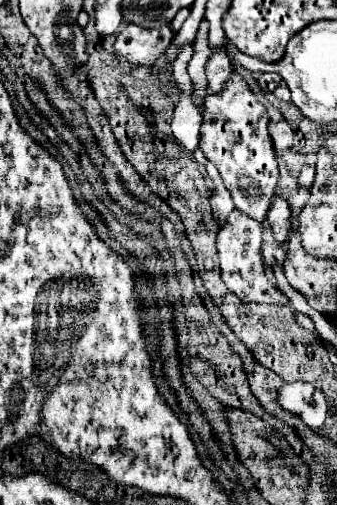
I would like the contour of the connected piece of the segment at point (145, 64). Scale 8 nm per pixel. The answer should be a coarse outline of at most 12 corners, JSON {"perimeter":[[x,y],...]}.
{"perimeter":[[124,25],[114,49],[146,79],[150,65],[172,45],[168,25]]}

